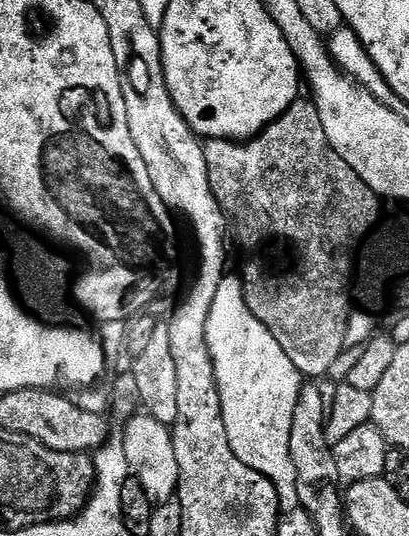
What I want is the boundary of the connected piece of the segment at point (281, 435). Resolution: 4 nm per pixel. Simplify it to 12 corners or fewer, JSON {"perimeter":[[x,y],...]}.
{"perimeter":[[243,302],[211,346],[233,454],[299,503],[301,377]]}

